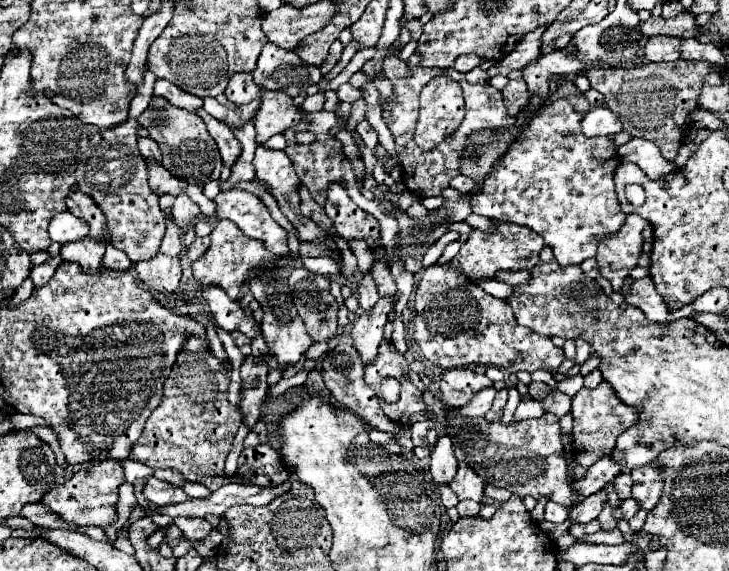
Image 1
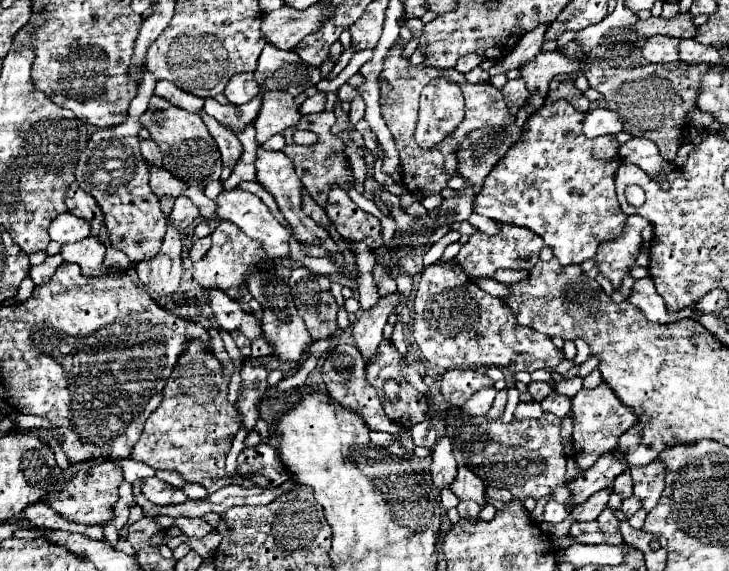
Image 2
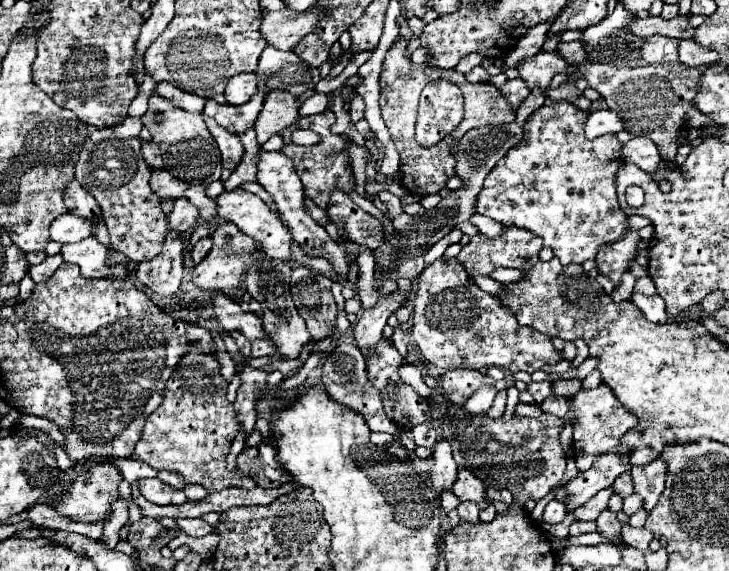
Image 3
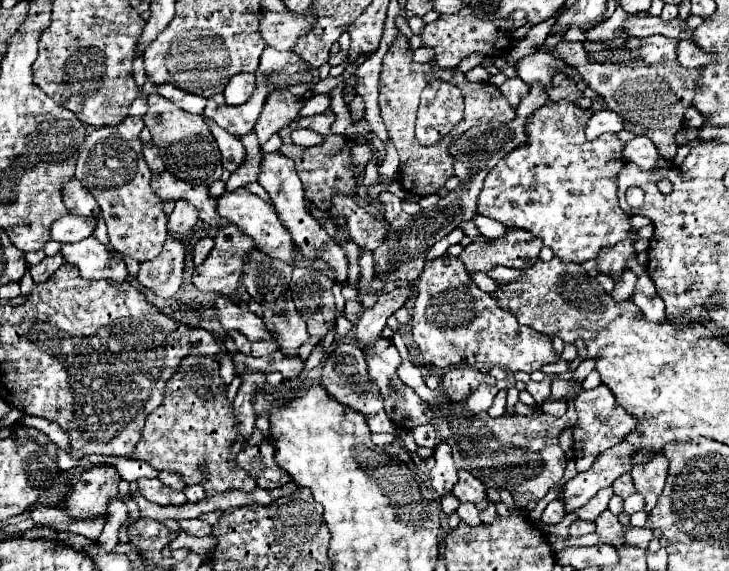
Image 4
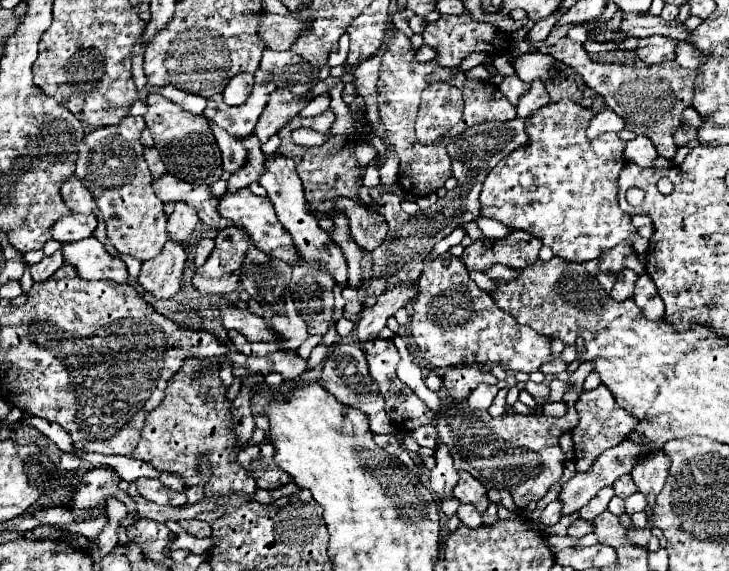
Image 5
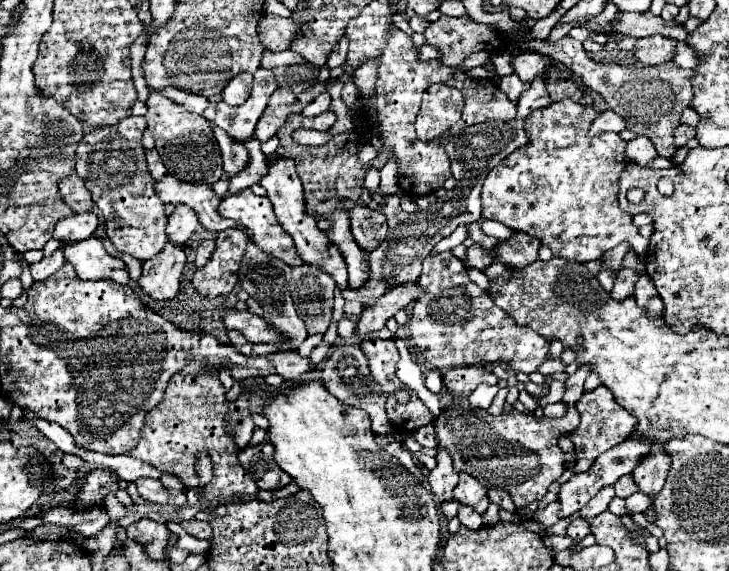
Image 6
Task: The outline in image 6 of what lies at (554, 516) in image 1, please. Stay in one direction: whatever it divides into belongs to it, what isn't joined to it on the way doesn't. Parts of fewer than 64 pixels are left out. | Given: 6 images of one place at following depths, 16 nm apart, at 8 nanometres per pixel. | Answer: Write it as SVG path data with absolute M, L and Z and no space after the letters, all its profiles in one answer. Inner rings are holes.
M550 502L550 504L540 512L538 522L540 522L542 526L552 526L552 524L556 524L556 522L560 520L558 512L560 512L560 504L558 504L558 502Z

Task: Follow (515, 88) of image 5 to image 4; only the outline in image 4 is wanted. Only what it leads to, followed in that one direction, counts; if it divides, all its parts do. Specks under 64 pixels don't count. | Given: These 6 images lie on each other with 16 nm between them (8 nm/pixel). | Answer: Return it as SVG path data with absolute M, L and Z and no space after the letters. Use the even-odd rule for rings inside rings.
M508 78L502 86L500 92L506 96L506 100L512 104L512 108L518 108L518 104L522 102L522 98L530 92L530 88L526 86L524 80L520 78Z

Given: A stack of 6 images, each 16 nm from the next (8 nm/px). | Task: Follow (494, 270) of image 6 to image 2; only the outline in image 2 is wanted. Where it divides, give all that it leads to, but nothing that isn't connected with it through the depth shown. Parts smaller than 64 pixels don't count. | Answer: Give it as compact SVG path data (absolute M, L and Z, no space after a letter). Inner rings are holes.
M500 269L494 273L493 279L508 284L513 285L522 281L525 281L528 277L528 271L526 270L510 270L510 269Z

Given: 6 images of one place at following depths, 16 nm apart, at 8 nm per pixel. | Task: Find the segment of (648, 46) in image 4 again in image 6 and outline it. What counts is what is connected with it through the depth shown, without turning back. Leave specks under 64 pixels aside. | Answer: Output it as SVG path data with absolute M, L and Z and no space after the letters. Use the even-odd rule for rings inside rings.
M656 34L656 36L640 38L634 48L634 54L642 64L654 66L654 64L662 64L662 62L672 60L674 48L676 48L676 40Z

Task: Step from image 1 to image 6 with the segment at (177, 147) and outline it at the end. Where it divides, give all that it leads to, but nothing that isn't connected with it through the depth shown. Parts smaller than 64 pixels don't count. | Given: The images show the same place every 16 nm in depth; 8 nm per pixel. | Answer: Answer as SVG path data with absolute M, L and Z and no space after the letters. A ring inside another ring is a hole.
M150 92L146 106L148 106L148 112L144 118L148 122L148 130L156 140L156 150L160 152L160 158L164 160L168 174L184 182L214 184L216 180L220 180L222 158L220 158L220 148L214 140L210 122L204 116L190 114L188 110L174 104L172 100L164 98L160 92Z

